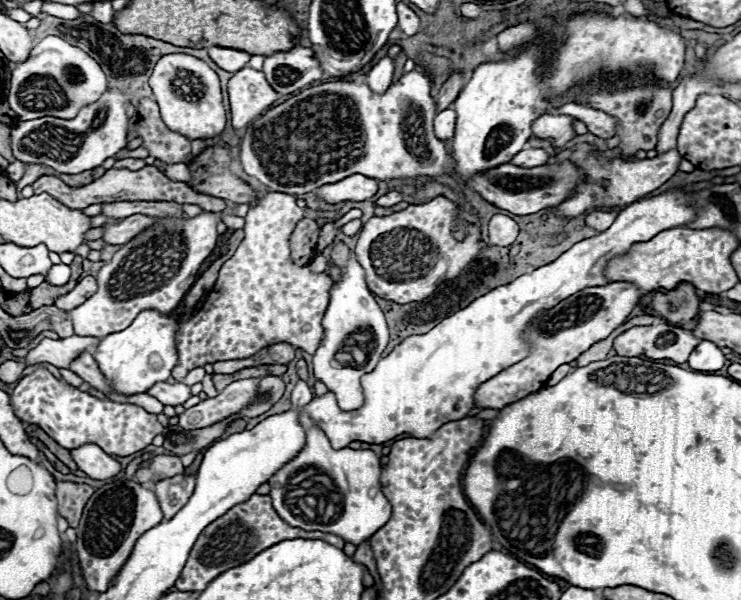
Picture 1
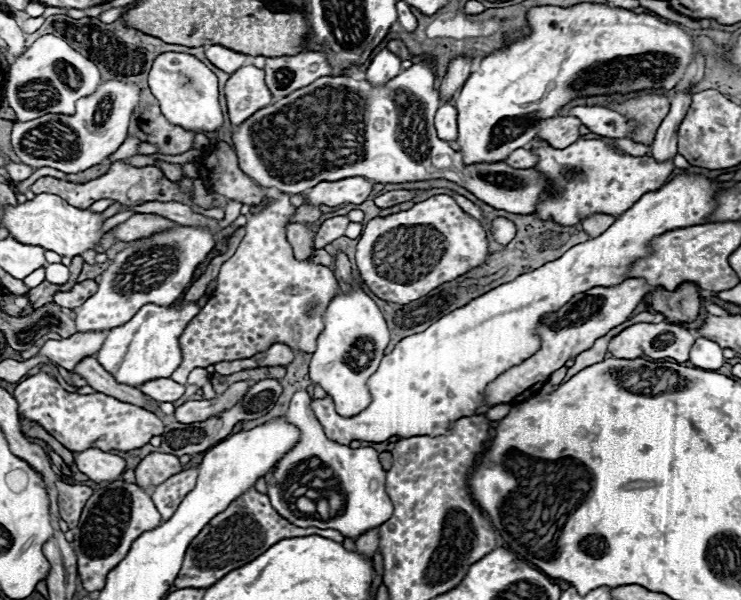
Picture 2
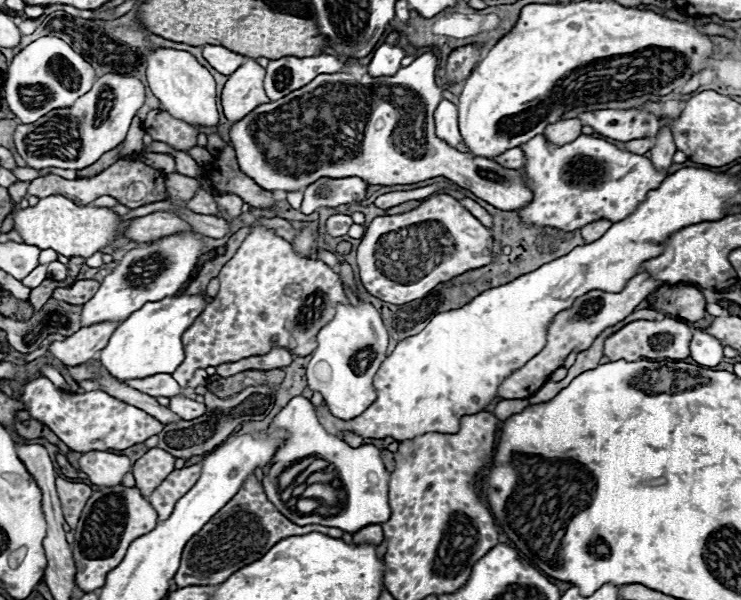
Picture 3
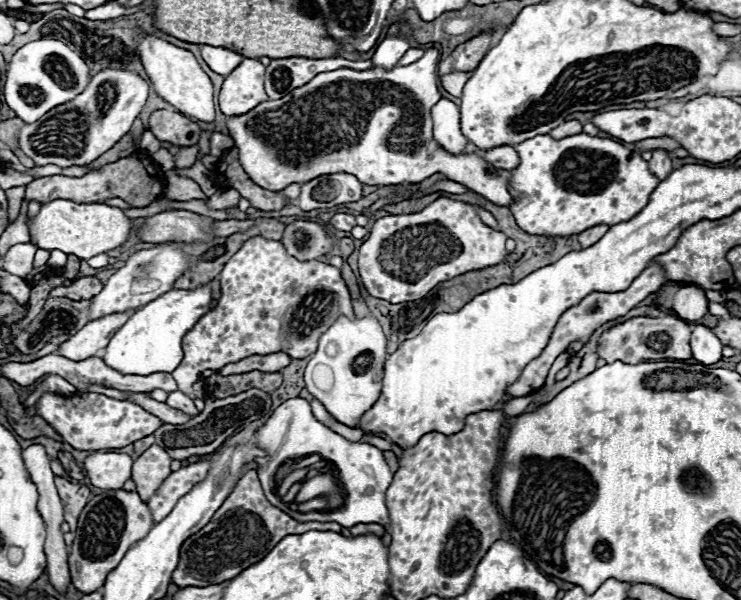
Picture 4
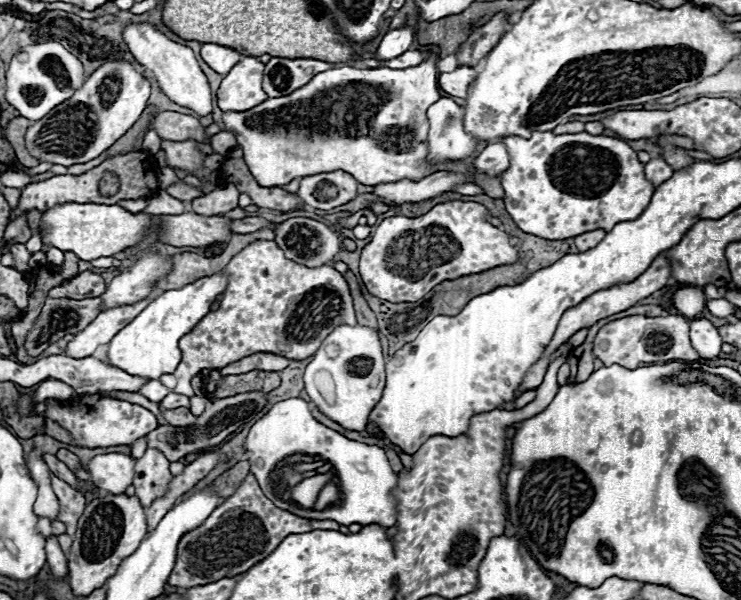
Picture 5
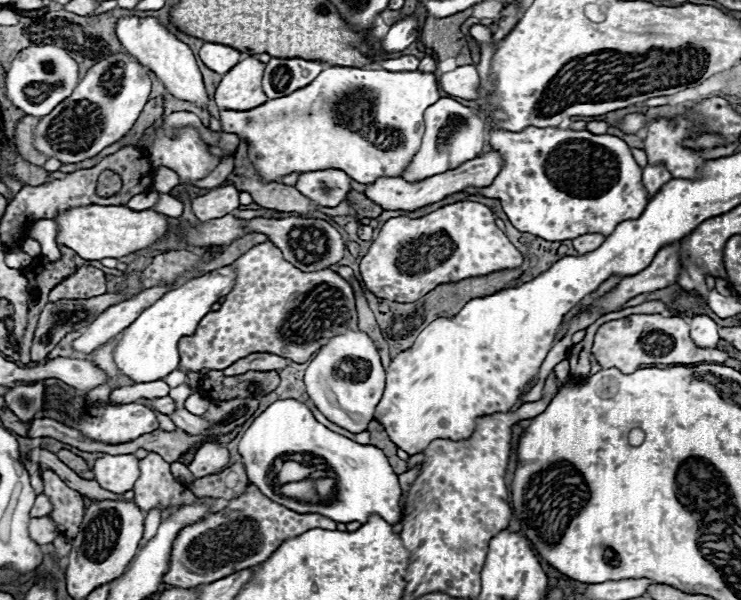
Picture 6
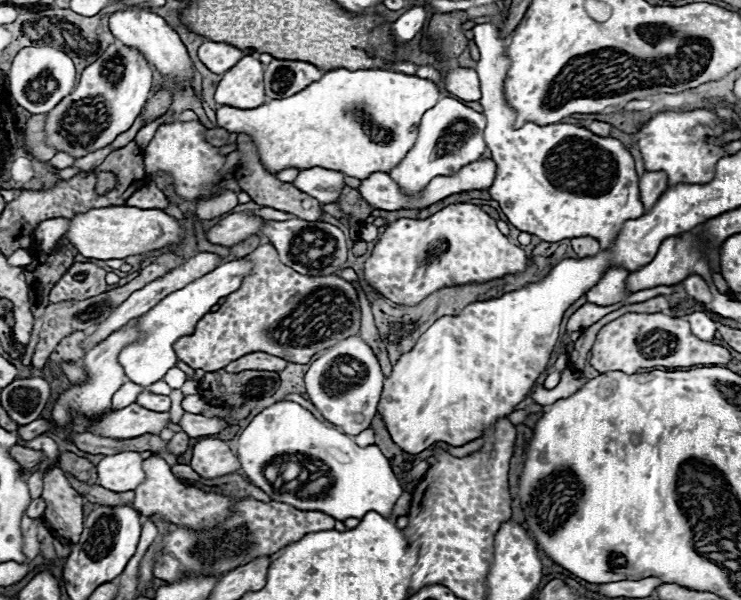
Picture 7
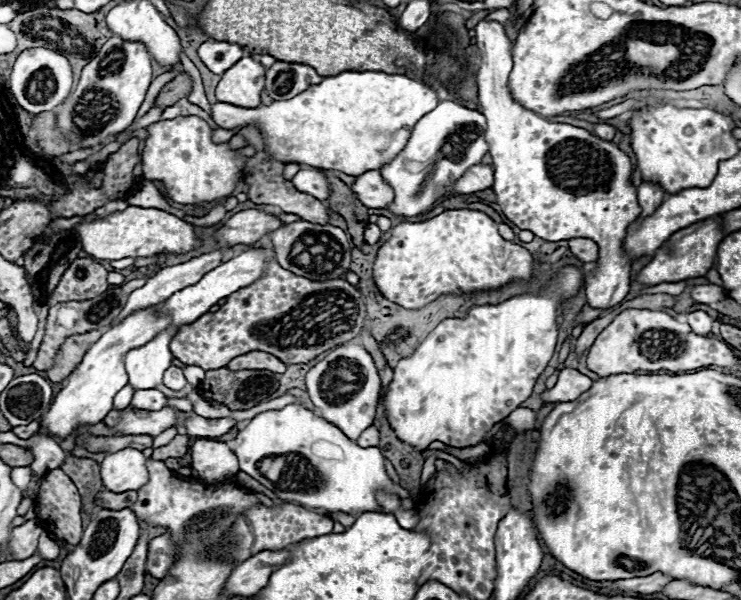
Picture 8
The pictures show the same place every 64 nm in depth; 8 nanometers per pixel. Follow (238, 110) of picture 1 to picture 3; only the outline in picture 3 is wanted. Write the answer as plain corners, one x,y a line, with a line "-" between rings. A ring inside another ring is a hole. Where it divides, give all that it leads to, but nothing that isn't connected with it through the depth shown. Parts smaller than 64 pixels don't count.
248,60
234,74
228,76
220,102
230,122
240,120
248,112
252,112
258,104
268,102
268,96
262,88
265,74
265,68
262,68
256,60

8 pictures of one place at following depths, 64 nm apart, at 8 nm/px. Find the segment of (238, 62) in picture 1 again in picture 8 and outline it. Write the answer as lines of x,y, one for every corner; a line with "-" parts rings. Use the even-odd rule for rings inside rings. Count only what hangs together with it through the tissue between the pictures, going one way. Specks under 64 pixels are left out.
208,40
198,48
198,56
208,66
210,72
222,74
226,72
226,68
234,66
244,56
244,48
230,42

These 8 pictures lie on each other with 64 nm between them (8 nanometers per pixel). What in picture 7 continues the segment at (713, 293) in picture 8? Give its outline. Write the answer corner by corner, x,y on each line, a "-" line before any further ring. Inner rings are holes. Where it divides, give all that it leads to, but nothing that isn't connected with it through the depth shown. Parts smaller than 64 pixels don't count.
688,276
682,284
684,284
684,288
686,288
688,296
692,296
694,300
704,302
704,304
712,302
712,292
710,292
708,284
706,284
700,276

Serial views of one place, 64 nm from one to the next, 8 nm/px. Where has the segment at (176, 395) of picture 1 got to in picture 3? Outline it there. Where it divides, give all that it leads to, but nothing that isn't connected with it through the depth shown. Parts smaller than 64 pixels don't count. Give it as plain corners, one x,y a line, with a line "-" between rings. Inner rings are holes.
154,374
148,378
136,378
136,380
122,380
126,386
136,388
140,392
146,392
150,396
176,396
182,392
178,382
170,374

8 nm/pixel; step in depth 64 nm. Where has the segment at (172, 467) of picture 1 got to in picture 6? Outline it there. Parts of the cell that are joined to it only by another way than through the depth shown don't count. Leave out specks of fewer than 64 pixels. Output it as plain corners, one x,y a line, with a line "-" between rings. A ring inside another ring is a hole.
150,452
140,460
140,478
134,484
134,504
148,512
154,508
176,512
182,506
196,504
200,498
174,480
170,464

